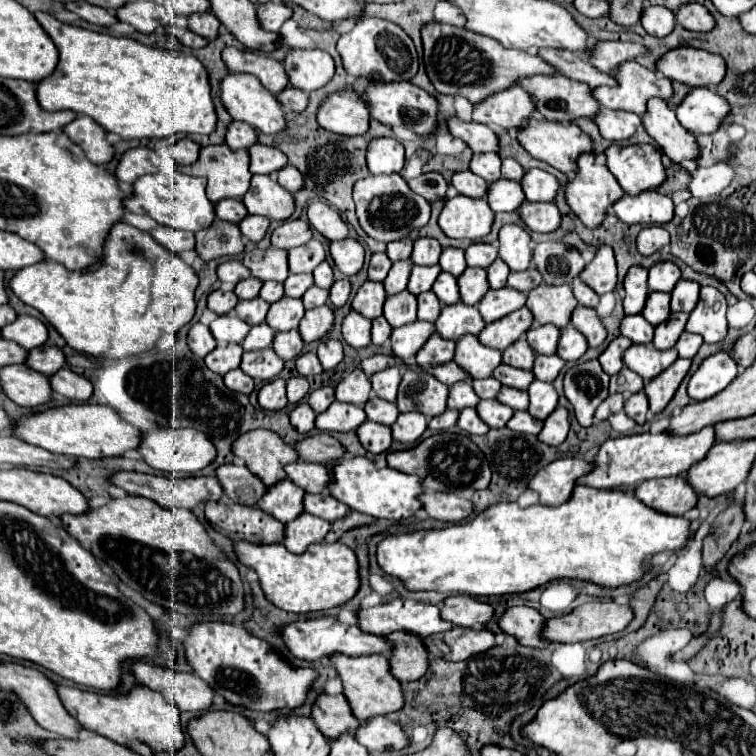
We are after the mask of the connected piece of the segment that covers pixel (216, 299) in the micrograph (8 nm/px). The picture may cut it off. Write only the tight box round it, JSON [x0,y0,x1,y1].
[207,289,237,315]

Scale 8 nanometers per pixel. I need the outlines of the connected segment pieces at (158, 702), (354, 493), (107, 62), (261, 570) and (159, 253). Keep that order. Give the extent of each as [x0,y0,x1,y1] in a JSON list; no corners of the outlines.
[[57,685,185,753],[327,457,423,521],[35,13,215,139],[233,541,359,613],[9,221,197,361]]

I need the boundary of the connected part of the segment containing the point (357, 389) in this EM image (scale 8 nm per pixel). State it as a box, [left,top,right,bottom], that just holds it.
[335,367,371,405]

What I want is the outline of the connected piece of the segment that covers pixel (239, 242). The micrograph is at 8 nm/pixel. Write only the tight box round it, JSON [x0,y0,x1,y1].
[195,219,243,261]

